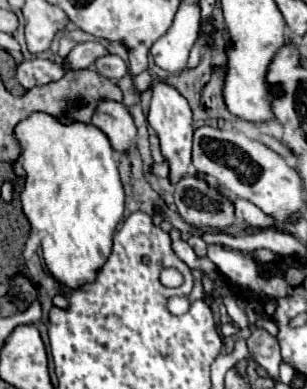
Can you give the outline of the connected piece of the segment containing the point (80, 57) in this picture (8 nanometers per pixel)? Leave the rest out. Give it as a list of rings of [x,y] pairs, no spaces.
[[[83,42],[83,44],[77,44],[69,52],[69,56],[63,58],[63,70],[65,72],[71,72],[71,70],[89,68],[103,54],[107,54],[107,50],[99,42]]]

